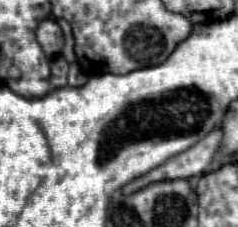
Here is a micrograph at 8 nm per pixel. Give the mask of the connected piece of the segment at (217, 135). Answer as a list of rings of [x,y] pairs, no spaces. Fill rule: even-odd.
[[[222,129],[210,131],[204,139],[200,139],[196,145],[186,149],[184,153],[178,153],[170,157],[166,163],[158,165],[154,171],[148,171],[146,175],[126,183],[122,187],[124,195],[132,195],[134,191],[154,183],[154,181],[164,181],[164,179],[190,179],[194,175],[202,175],[206,167],[210,165],[214,153],[218,151],[222,143]]]

